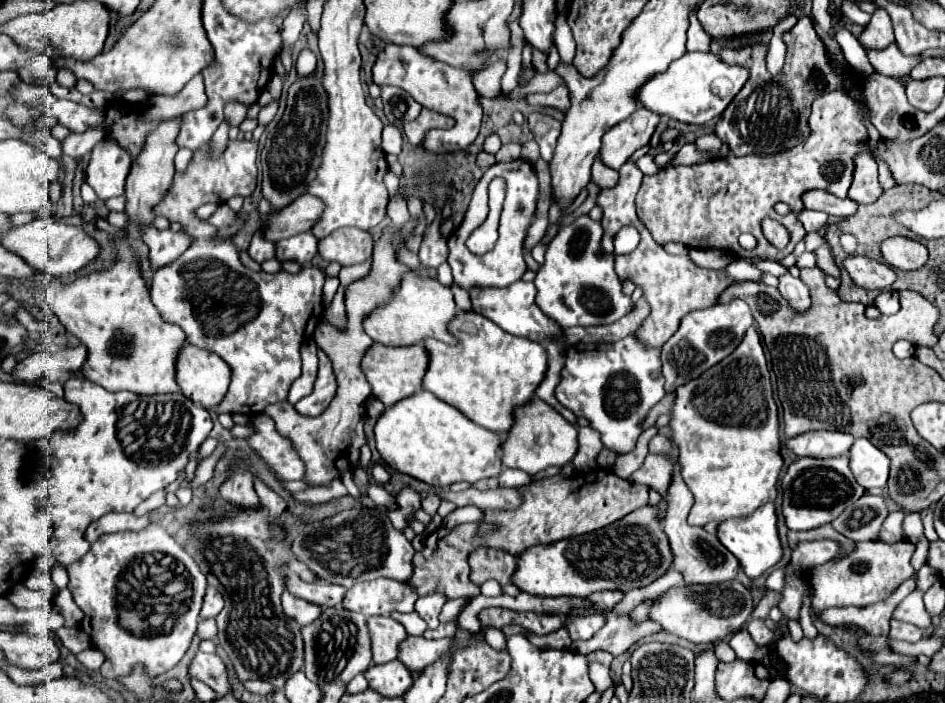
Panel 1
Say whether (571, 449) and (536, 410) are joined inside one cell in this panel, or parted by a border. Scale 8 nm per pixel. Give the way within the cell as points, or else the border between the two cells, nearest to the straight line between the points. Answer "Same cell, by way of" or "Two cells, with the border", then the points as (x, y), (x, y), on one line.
Same cell, by way of (549, 415)

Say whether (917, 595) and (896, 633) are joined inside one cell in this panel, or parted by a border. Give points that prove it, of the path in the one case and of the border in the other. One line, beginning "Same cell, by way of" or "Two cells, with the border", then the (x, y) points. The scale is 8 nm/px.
Two cells, with the border (892, 619), (896, 619), (897, 621), (902, 621), (905, 623), (910, 623), (920, 628), (929, 628), (930, 626), (932, 626)

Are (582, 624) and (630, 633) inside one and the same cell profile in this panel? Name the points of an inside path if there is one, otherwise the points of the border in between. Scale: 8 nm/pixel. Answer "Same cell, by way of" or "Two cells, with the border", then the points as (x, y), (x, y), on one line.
Two cells, with the border (574, 642), (577, 642), (578, 640), (591, 639), (593, 635), (596, 635), (605, 626), (606, 617), (601, 613)

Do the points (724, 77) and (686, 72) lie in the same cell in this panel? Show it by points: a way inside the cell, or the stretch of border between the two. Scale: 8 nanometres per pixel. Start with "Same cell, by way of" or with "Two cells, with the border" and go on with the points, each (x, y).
Same cell, by way of (706, 72)

